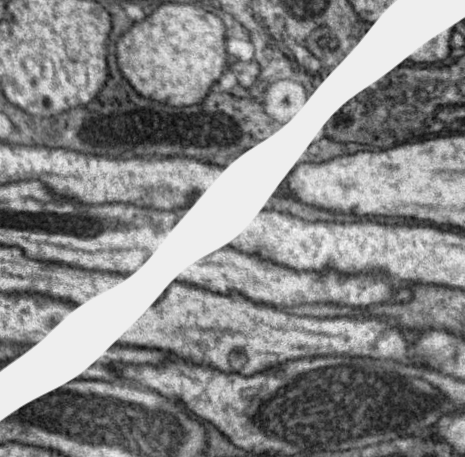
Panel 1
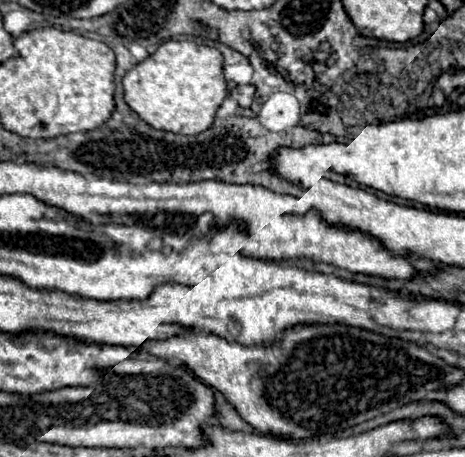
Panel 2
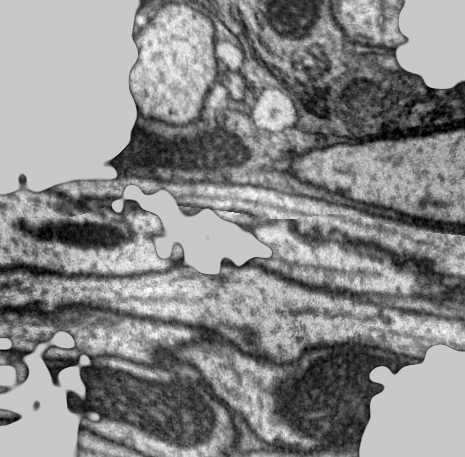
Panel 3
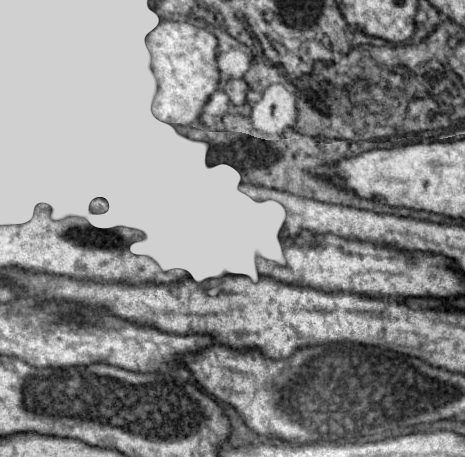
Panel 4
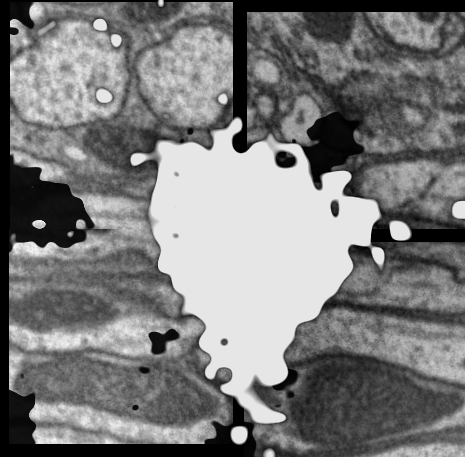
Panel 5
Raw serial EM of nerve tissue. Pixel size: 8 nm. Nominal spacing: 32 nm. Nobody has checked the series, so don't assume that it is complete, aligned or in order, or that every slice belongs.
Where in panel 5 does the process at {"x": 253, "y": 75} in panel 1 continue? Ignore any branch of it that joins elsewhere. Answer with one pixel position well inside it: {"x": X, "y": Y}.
{"x": 264, "y": 102}

